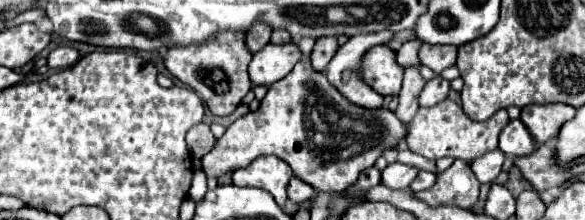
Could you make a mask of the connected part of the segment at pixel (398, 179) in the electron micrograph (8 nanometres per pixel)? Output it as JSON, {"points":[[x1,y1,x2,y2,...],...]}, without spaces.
{"points":[[393,162,383,170,381,182,393,190,405,190,417,178,417,174,419,174,419,168,413,168,401,162]]}

